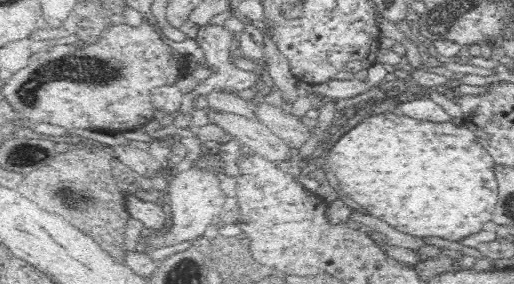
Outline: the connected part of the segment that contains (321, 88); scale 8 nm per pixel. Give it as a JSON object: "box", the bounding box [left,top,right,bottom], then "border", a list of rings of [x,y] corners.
{"box":[299,69,381,98],"border":[[[376,69],[370,70],[367,80],[361,81],[357,79],[353,80],[337,80],[331,79],[325,81],[325,83],[309,84],[305,82],[299,82],[301,92],[311,93],[313,96],[321,94],[322,96],[329,96],[330,98],[352,98],[356,95],[361,95],[365,91],[379,86],[381,82],[379,72]]]}

